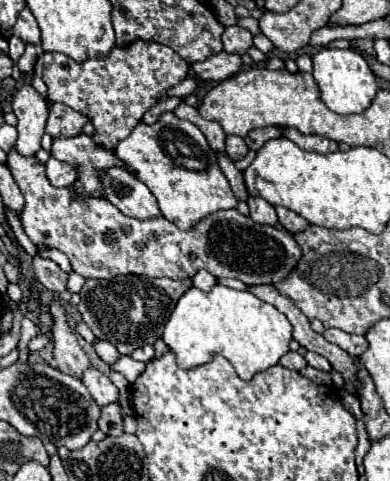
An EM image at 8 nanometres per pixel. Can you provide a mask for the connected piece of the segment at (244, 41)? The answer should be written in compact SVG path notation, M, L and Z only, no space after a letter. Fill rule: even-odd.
M228 26L222 34L222 44L230 54L244 54L252 46L252 34L240 26Z

